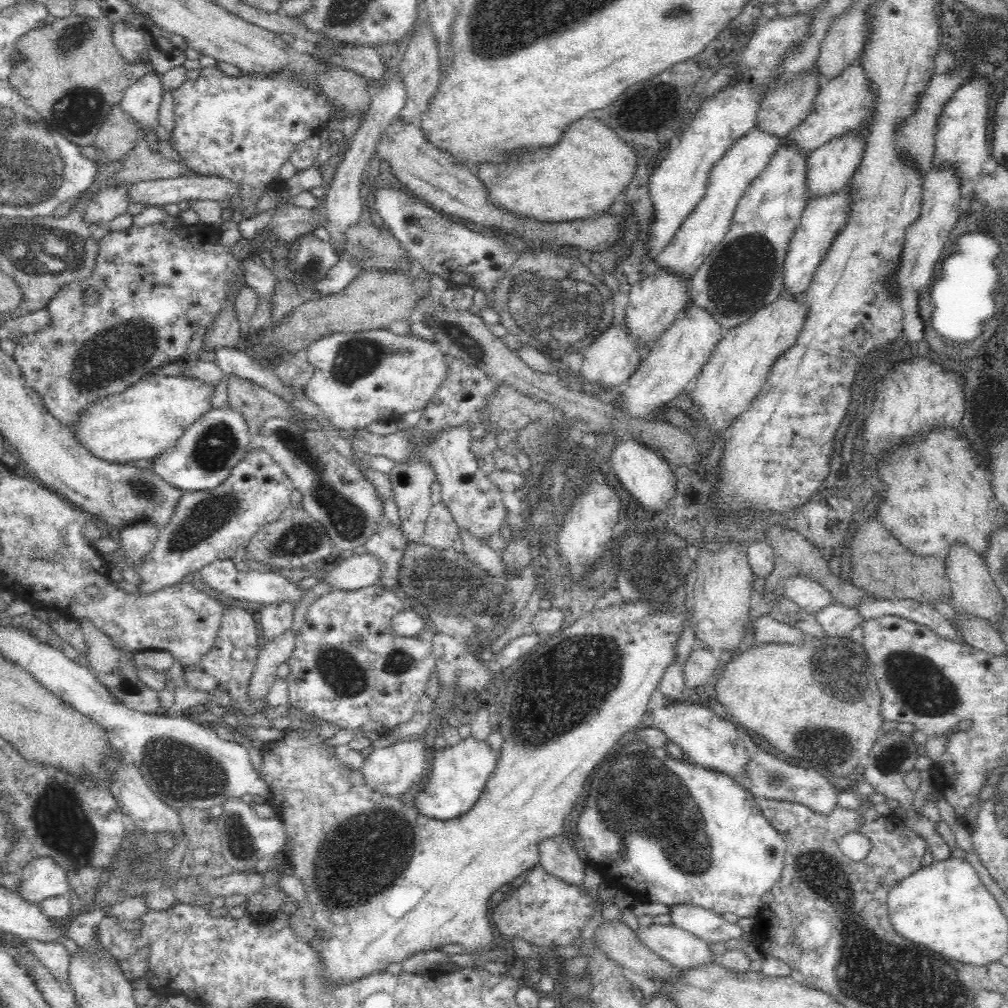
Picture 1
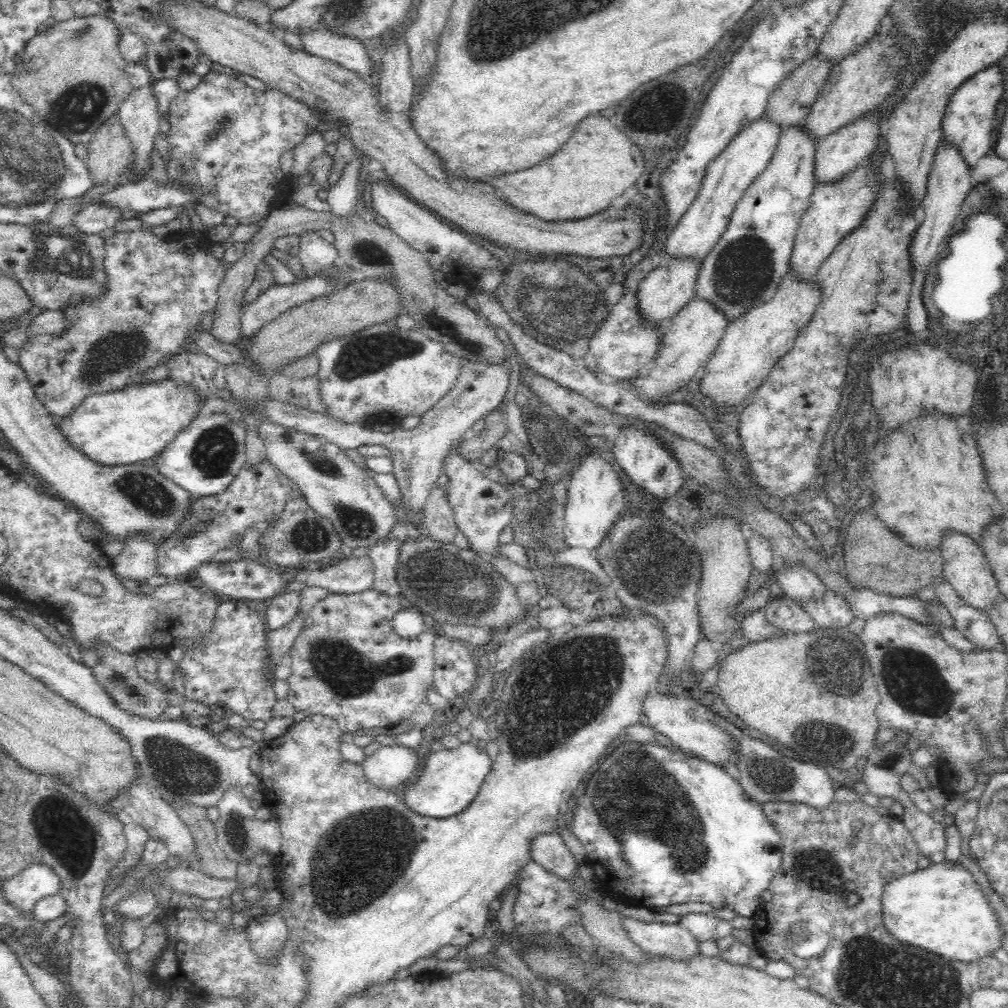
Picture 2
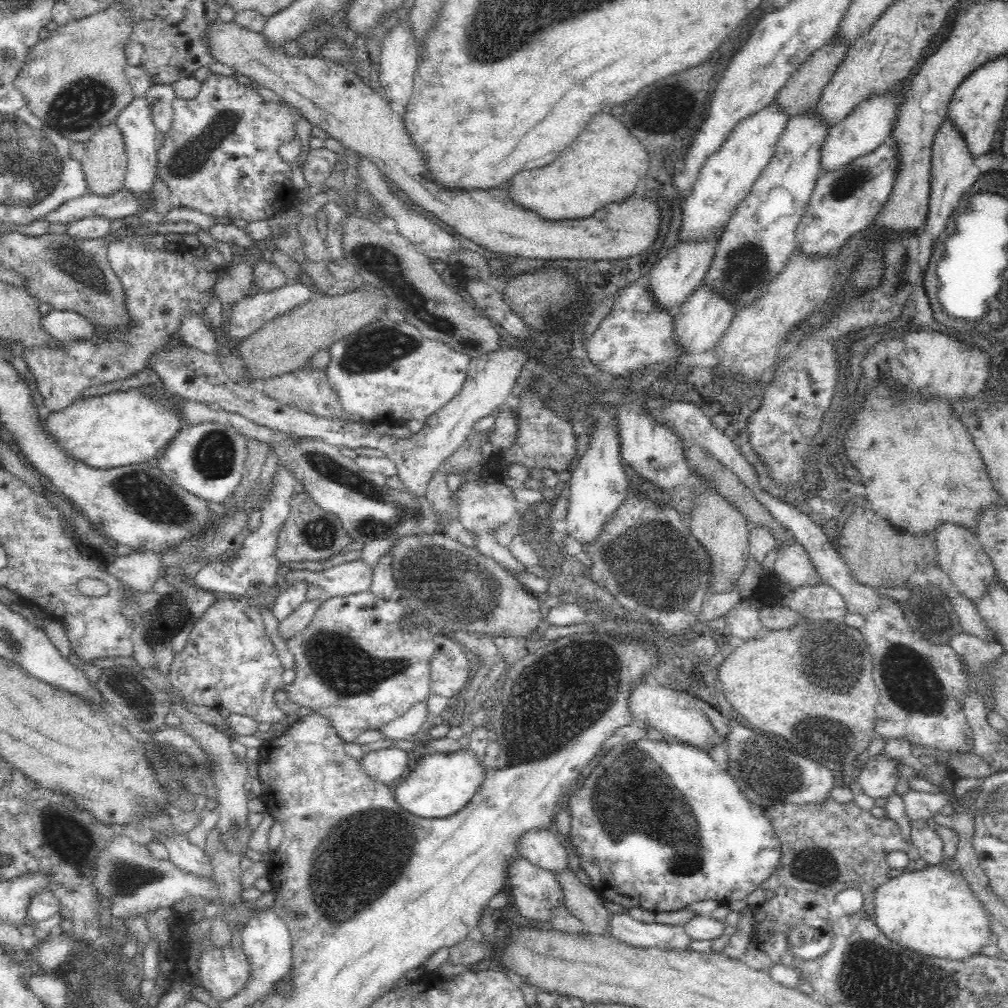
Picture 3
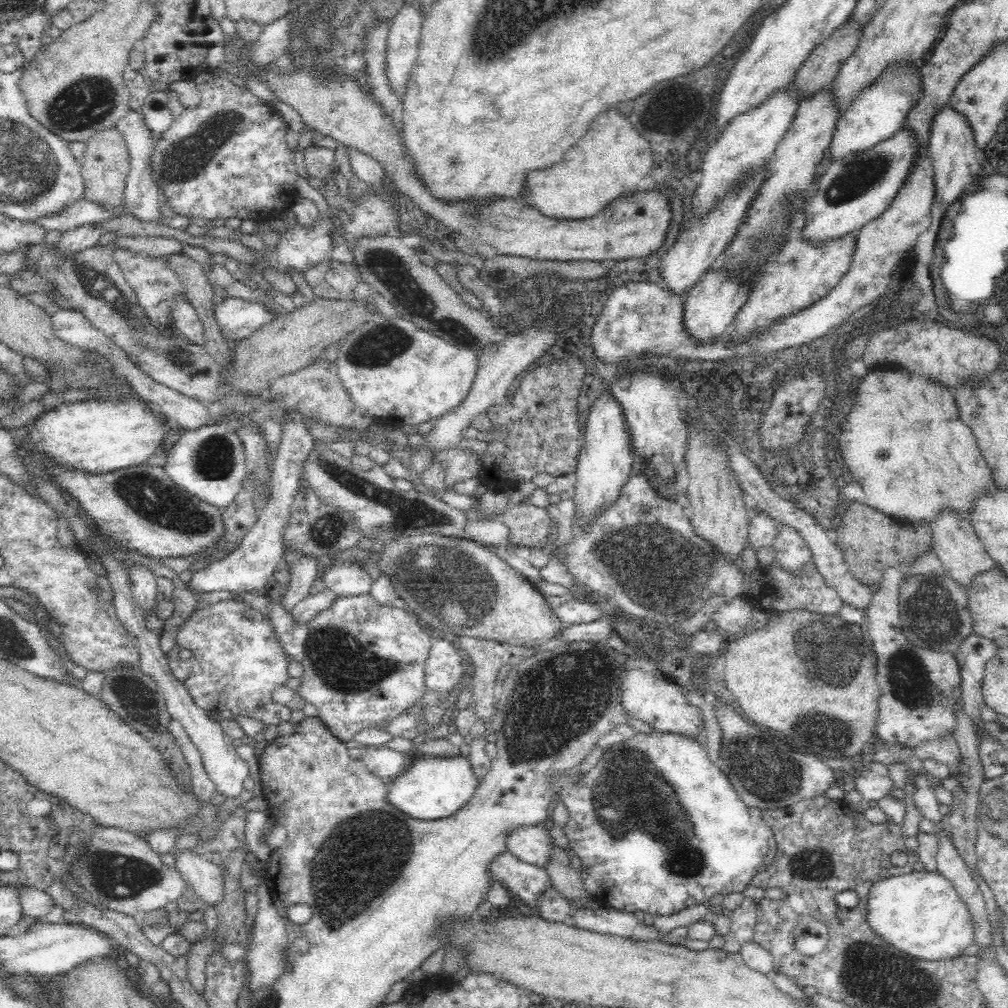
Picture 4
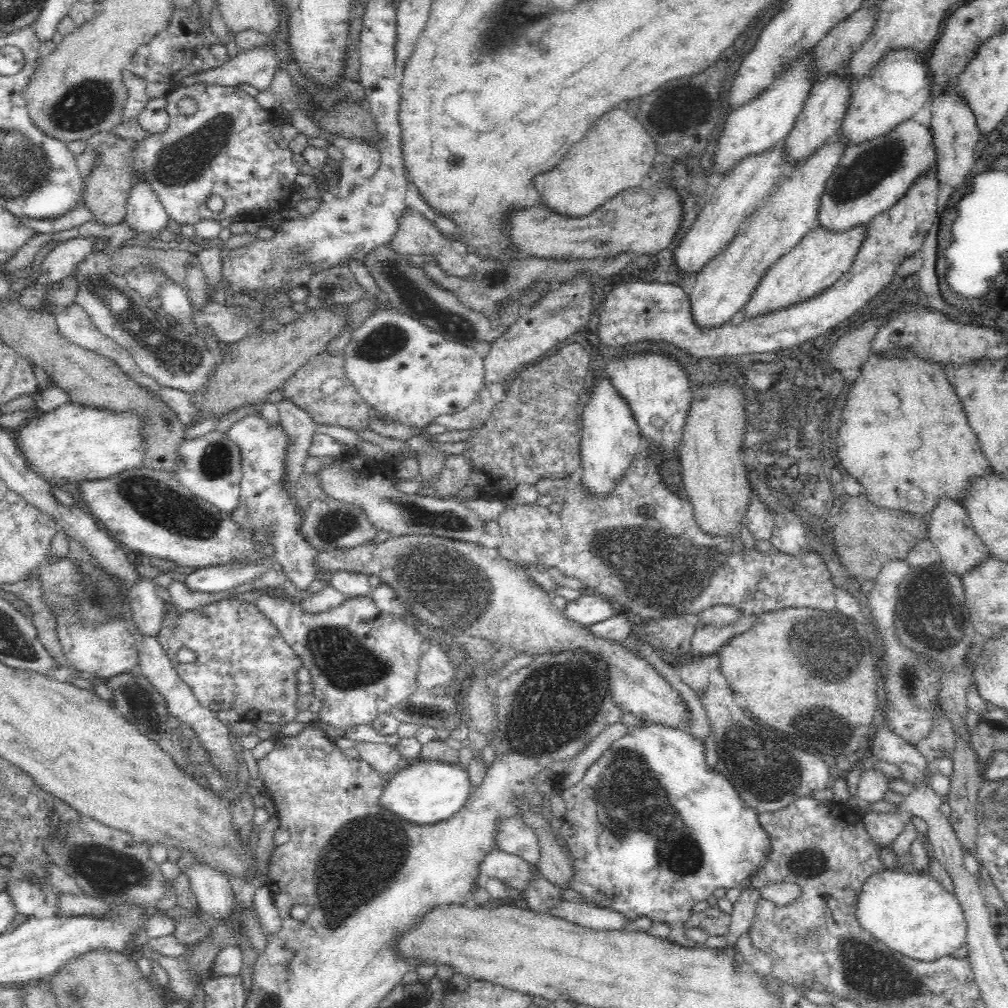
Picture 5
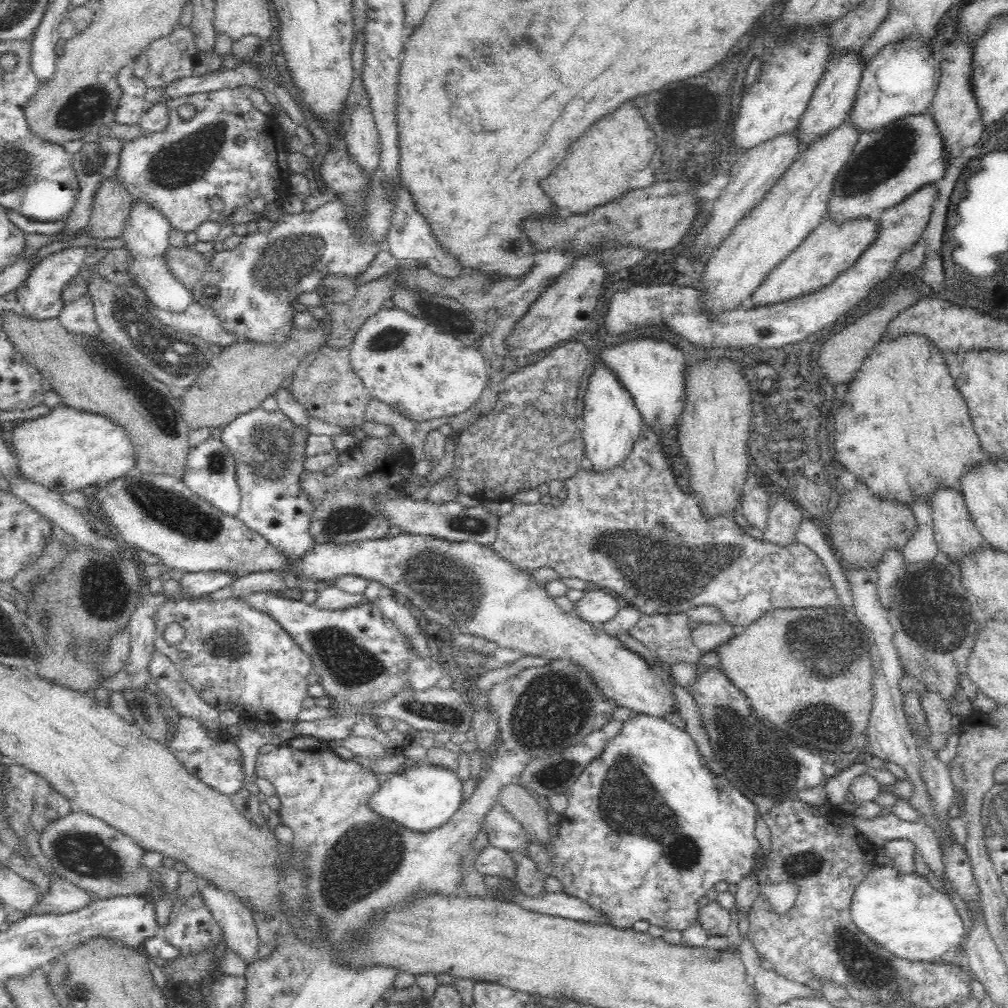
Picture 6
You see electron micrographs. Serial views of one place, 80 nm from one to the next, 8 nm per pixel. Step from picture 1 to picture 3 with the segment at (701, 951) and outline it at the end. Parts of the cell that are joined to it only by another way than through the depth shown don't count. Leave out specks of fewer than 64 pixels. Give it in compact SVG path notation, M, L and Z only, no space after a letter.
M614 913L609 922L609 930L620 941L638 948L692 950L689 946L693 938L680 925L646 923L628 914Z

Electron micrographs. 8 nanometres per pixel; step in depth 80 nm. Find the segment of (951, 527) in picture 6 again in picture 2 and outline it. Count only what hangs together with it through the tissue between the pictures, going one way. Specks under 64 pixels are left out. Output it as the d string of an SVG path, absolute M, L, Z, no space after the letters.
M954 533L942 538L940 549L943 559L944 579L950 583L962 602L980 611L992 606L1001 592L981 545L964 534Z

